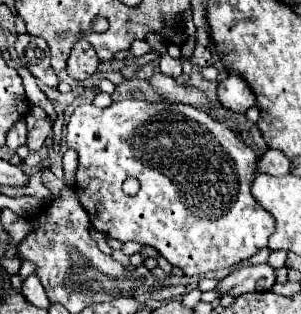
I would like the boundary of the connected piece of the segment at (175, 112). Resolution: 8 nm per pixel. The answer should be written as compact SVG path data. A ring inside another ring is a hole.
M145 100L113 102L109 108L83 104L69 118L67 144L79 154L75 190L91 224L121 242L139 242L155 248L173 266L179 266L185 276L229 268L251 258L267 246L267 238L275 230L273 216L249 192L257 162L253 150L233 130L197 108ZM129 176L141 182L141 190L135 196L127 196L121 188Z

